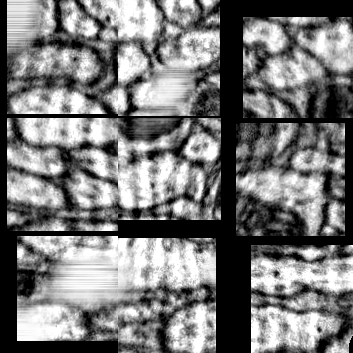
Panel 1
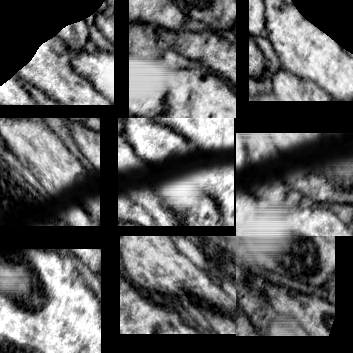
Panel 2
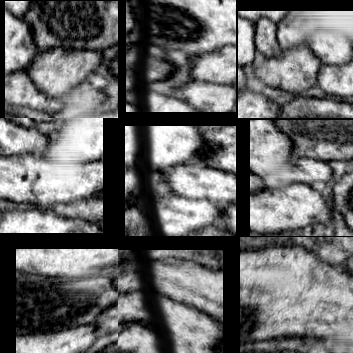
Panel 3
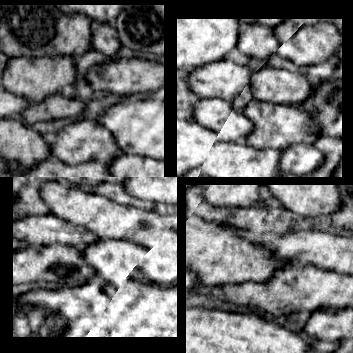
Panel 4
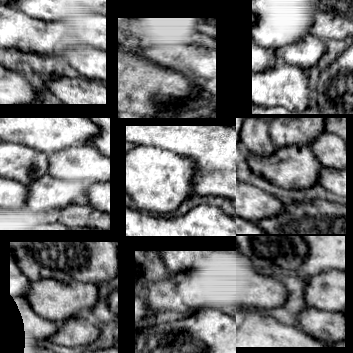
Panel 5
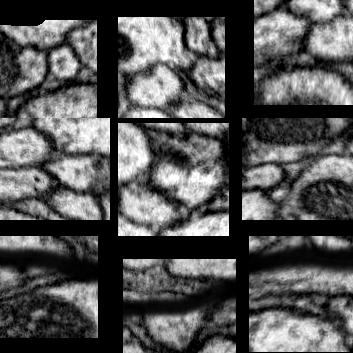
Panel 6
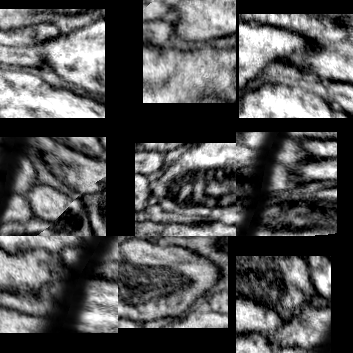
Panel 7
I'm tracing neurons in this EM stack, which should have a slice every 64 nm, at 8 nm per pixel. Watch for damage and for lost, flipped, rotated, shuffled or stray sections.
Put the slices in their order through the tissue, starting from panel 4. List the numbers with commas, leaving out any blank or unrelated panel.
4, 5, 3, 6, 2, 7, 1

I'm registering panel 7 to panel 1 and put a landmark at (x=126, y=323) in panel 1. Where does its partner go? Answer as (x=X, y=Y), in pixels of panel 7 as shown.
(x=24, y=51)

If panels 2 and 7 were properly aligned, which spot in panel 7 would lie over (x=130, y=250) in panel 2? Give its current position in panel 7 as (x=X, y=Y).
(x=51, y=62)

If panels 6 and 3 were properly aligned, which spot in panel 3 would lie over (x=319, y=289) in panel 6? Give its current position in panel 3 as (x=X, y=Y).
(x=333, y=334)

